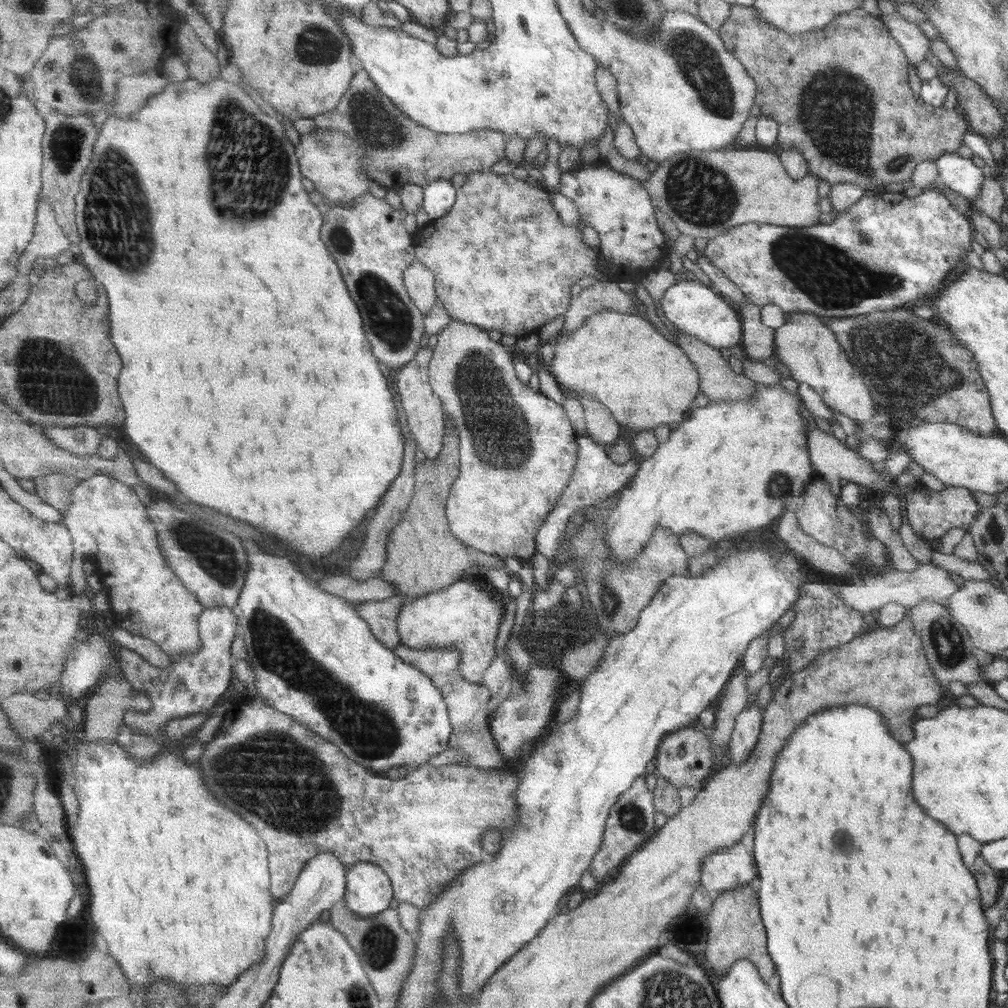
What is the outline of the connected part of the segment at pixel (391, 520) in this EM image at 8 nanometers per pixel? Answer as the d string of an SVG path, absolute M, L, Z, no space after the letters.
M410 435L405 440L405 452L403 452L403 462L401 462L401 473L399 477L391 484L390 490L381 499L381 503L375 512L372 513L371 522L367 522L367 525L363 529L366 533L363 538L363 544L357 558L351 561L349 566L349 575L355 577L355 579L367 579L369 577L380 576L382 574L383 567L387 563L388 551L387 542L388 537L391 535L391 529L396 527L403 514L407 511L414 498L416 488L416 472L417 462L415 462L415 450L418 448L416 439Z

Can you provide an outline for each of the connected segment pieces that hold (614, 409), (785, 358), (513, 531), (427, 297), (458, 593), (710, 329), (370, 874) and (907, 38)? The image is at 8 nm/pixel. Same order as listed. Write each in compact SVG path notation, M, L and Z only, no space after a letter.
M612 308L604 310L589 317L575 332L559 335L552 344L554 357L550 371L558 383L567 388L568 395L577 398L581 393L587 393L597 398L627 430L649 431L659 424L673 427L688 417L687 408L693 408L691 400L699 392L695 364L691 363L690 357L677 342L674 344L657 332L657 328L645 316L617 312Z
M794 312L783 320L783 326L773 330L773 354L787 366L791 379L807 384L831 410L847 416L855 423L869 420L875 406L869 387L861 380L858 370L848 361L835 336L824 324L824 319L811 312Z
M451 319L442 331L438 334L438 340L433 347L434 355L430 364L430 382L431 386L439 398L443 401L443 406L447 414L451 415L460 432L460 460L461 460L461 474L458 480L454 482L454 487L451 488L450 496L446 505L446 516L449 519L451 531L455 533L455 537L461 540L464 544L481 550L482 552L491 555L497 555L499 558L509 556L519 557L528 562L531 556L535 554L536 537L541 523L549 516L551 510L555 508L558 500L563 495L565 488L571 482L571 476L575 471L577 459L579 459L579 444L577 442L577 434L571 426L571 422L567 417L567 412L562 404L545 396L537 390L533 390L528 383L523 382L517 378L515 374L515 359L511 351L507 350L499 341L494 342L489 338L487 330L479 328L479 325L465 323L457 319Z
M416 258L404 273L404 280L411 299L419 305L423 316L426 316L438 297L434 273L423 261Z
M462 579L443 590L403 603L397 620L402 644L415 650L457 647L463 652L459 677L483 685L483 674L497 658L495 640L501 624L501 606L488 591L468 579Z
M679 280L671 286L660 300L666 318L688 335L691 335L713 348L725 348L737 345L741 336L741 325L735 312L715 294L707 285L699 281Z
M359 861L351 865L347 878L344 900L351 910L362 917L380 917L391 906L394 888L383 867L372 862Z
M899 14L883 17L879 15L882 24L889 30L889 35L903 50L905 59L912 66L917 66L929 56L930 41L918 26L910 24Z

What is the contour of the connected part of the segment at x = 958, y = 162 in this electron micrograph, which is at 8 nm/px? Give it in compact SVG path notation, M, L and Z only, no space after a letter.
M945 153L938 156L934 163L949 195L959 195L971 200L979 194L984 173L982 168L971 162L971 159L963 158L956 153Z

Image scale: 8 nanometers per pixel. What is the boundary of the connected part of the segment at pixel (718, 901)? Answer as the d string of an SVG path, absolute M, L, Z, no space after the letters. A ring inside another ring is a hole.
M745 884L721 891L712 902L709 911L701 915L701 922L707 928L705 960L711 964L709 971L716 978L729 970L735 961L749 960L755 964L763 983L767 984L774 971L774 965L766 951L766 934L755 892Z

